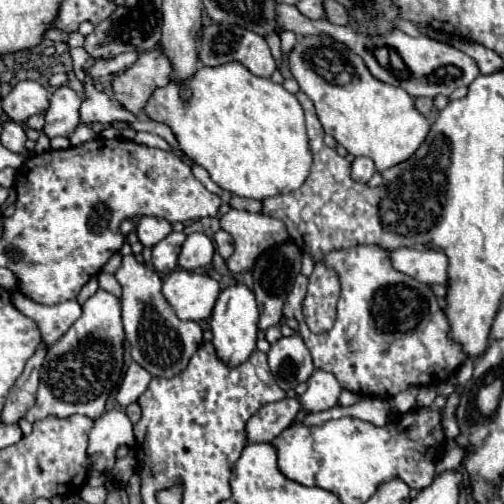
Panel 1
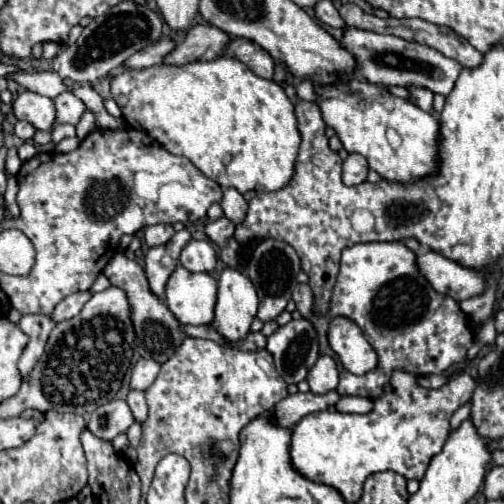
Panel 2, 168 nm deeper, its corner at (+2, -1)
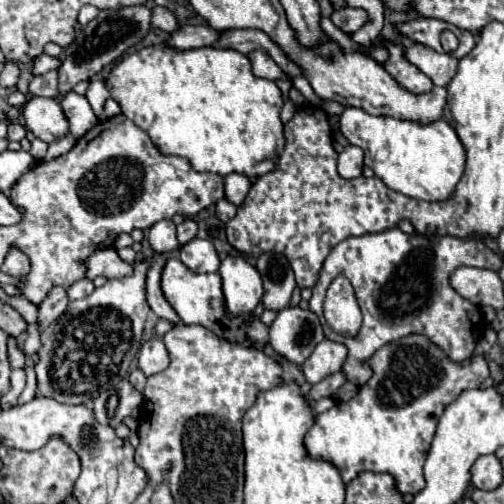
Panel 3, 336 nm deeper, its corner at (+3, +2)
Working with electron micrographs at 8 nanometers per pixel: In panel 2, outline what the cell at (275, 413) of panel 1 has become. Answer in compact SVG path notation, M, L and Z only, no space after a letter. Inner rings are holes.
M330 390L326 394L314 394L314 392L290 394L282 402L278 402L278 406L274 406L274 416L276 416L274 422L292 428L310 412L320 412L326 410L328 406L334 406L338 398L340 394L336 390Z

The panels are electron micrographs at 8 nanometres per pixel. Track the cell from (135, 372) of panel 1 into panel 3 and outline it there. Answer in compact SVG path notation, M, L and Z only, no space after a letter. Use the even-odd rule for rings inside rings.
M157 337L145 341L139 351L139 369L147 377L151 377L155 373L161 373L167 365L169 365L169 357L167 357L167 349L163 341Z

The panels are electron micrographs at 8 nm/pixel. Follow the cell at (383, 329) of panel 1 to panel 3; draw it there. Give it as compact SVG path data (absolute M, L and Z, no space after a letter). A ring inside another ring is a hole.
M399 227L381 233L349 237L331 249L321 269L319 283L313 287L309 309L319 317L325 329L325 337L331 341L339 341L347 347L347 359L343 363L343 373L347 381L355 383L357 387L363 387L373 375L371 367L365 361L379 347L411 333L425 335L433 345L441 347L441 351L453 363L463 361L473 353L483 315L477 305L463 299L449 285L449 273L455 271L459 265L499 271L503 261L479 239L463 239L463 241L457 237L429 239L423 235L407 235ZM337 275L343 275L351 281L359 307L367 311L377 323L387 327L387 339L385 335L359 335L359 339L335 339L335 333L327 327L321 310L325 291Z

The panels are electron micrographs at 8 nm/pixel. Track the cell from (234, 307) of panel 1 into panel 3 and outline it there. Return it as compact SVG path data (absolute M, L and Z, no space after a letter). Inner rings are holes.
M227 257L219 267L219 275L223 279L227 315L229 317L249 315L263 295L259 271L243 257Z

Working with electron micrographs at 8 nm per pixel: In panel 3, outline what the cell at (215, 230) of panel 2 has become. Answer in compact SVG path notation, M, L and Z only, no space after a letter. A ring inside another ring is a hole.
M221 199L221 201L217 201L217 219L219 219L219 221L227 223L229 219L233 219L235 211L237 211L237 207L235 207L233 203L229 203L227 199Z

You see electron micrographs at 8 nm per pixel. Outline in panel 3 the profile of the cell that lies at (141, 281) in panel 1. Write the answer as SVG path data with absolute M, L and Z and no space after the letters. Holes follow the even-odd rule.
M101 249L87 259L87 277L95 279L97 275L103 275L107 279L127 277L133 275L133 265L123 261L115 249Z

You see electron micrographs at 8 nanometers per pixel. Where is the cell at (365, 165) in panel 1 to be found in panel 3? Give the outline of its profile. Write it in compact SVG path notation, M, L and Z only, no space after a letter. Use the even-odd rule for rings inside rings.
M347 145L337 161L339 175L343 179L357 179L361 177L361 169L363 169L363 149L355 145Z

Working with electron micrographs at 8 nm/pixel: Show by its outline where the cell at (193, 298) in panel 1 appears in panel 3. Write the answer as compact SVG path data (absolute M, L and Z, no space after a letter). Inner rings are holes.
M169 257L161 275L161 287L171 303L171 307L177 311L181 321L185 325L201 325L217 335L223 335L225 339L237 339L237 343L253 343L257 349L261 349L263 343L267 343L267 333L269 327L263 325L261 321L253 321L247 325L249 317L239 317L235 321L229 321L225 315L225 303L223 303L223 293L221 293L221 277L219 273L195 273L189 267L181 263L179 257Z

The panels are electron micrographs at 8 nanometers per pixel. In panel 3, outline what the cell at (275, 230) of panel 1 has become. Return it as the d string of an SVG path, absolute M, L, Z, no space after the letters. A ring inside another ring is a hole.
M231 173L225 177L225 199L229 199L233 205L241 205L245 195L249 193L249 179L239 173Z

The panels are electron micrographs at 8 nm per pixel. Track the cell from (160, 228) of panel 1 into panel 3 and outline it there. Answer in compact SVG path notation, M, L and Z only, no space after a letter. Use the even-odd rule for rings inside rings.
M159 221L149 229L149 243L157 253L169 253L179 247L173 221Z

